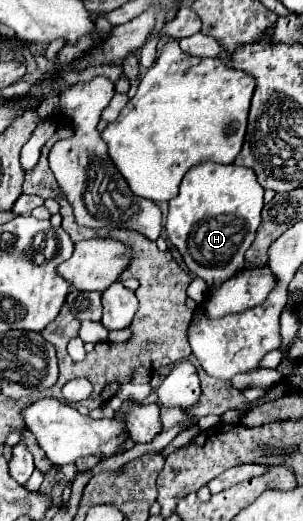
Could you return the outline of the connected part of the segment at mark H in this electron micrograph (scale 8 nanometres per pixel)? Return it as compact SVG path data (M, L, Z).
M198 164L192 170L186 172L180 194L170 200L168 216L166 216L166 232L168 240L176 250L182 254L188 270L194 276L200 276L208 282L208 286L218 286L224 282L224 278L230 278L232 274L238 274L244 268L244 254L250 248L256 230L260 226L260 214L264 208L264 188L258 184L256 174L248 168L234 166L234 164Z

